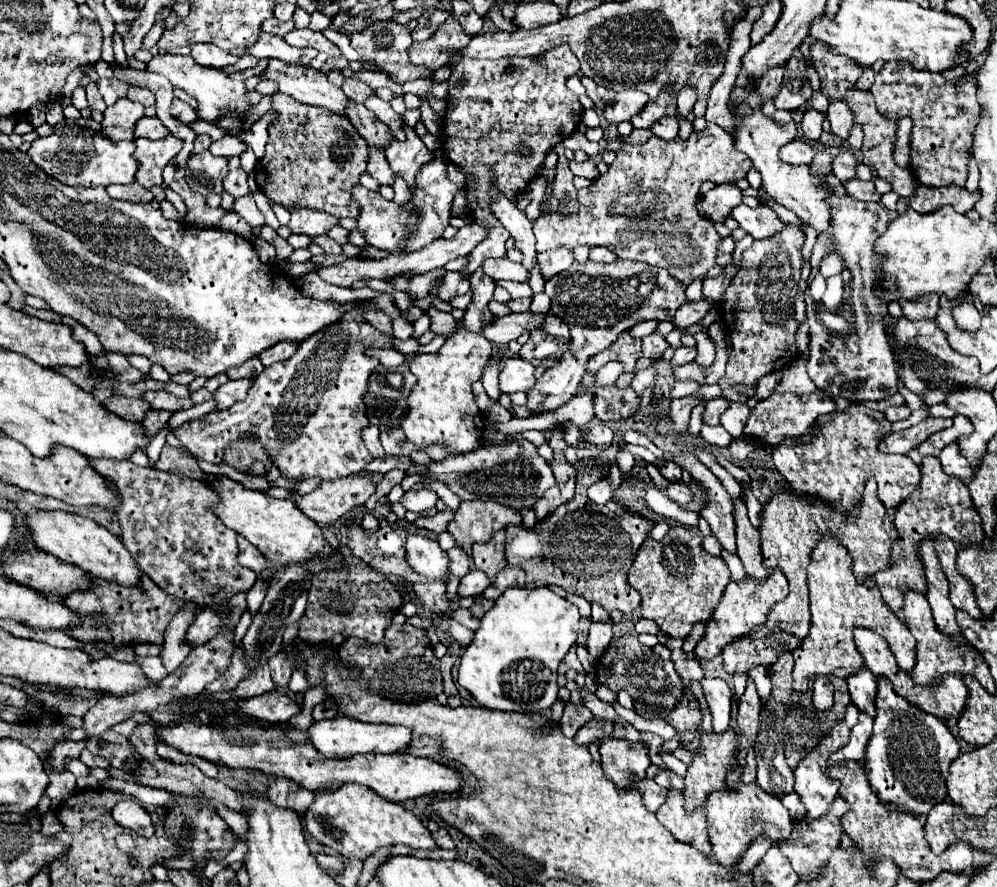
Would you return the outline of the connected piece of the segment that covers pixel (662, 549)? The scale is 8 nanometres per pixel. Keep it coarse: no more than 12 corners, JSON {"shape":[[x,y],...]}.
{"shape":[[701,534],[645,540],[627,572],[671,638],[707,622],[729,584]]}

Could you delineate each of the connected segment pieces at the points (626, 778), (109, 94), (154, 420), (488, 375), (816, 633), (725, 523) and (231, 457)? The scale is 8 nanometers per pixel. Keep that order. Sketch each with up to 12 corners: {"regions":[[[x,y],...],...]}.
{"regions":[[[603,740],[607,778],[627,790],[651,764],[643,744]],[[97,78],[95,84],[107,106],[119,96],[113,84],[125,84],[117,78]],[[149,410],[143,420],[149,440],[165,428],[171,412]],[[491,358],[481,378],[485,392],[493,402],[499,402],[497,360]],[[831,534],[807,568],[811,630],[795,656],[797,692],[863,668],[853,628],[887,640],[899,668],[915,638],[875,580],[857,584]],[[693,454],[675,456],[709,494],[701,516],[721,548],[735,554],[731,498]],[[256,438],[230,443],[224,462],[249,474],[262,461],[265,474],[271,461]]]}

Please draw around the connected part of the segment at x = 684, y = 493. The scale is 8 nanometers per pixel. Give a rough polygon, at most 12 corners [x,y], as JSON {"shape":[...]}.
{"shape":[[673,482],[663,490],[679,506],[693,500],[693,492],[687,484]]}

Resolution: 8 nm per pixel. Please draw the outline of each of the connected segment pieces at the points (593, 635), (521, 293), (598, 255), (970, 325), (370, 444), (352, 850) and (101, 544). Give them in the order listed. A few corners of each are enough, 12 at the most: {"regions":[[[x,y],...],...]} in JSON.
{"regions":[[[595,622],[587,652],[599,658],[613,640],[613,624]],[[495,281],[505,288],[513,299],[533,296],[526,283]],[[595,246],[589,260],[610,264],[617,260],[609,248]],[[963,296],[951,310],[957,328],[975,332],[981,314]],[[369,424],[363,440],[373,456],[385,456],[379,444],[379,430]],[[361,784],[317,792],[307,832],[351,860],[435,850],[421,820]],[[67,510],[27,514],[37,548],[133,586],[121,540]]]}

